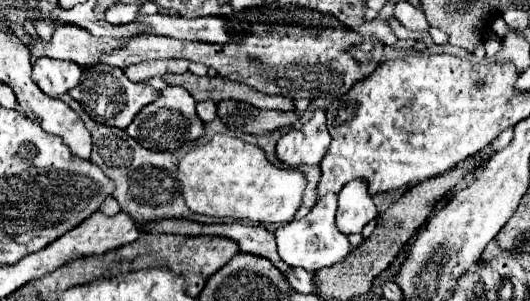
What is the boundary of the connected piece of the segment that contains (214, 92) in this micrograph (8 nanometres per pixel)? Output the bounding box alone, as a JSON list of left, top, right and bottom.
[165,73,295,111]

